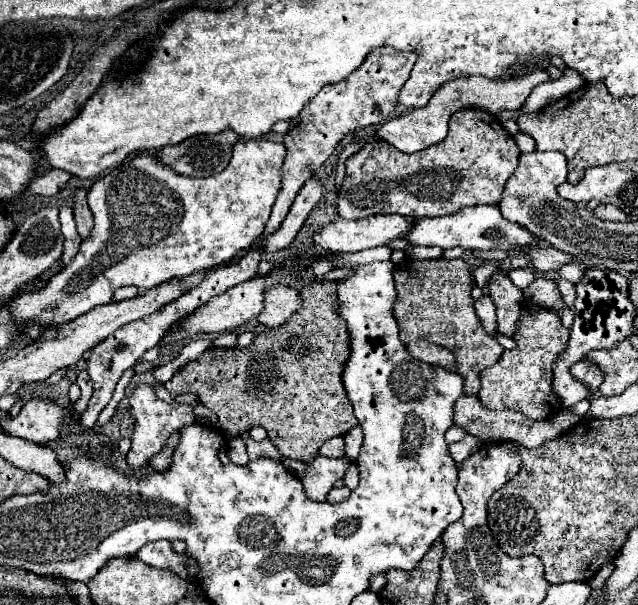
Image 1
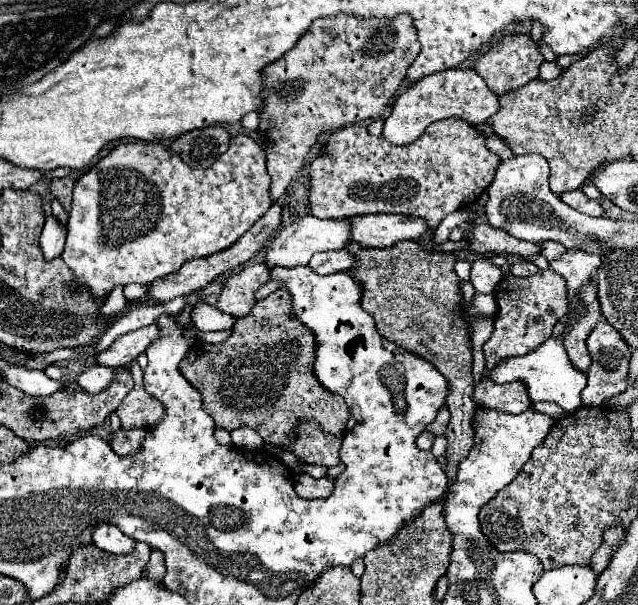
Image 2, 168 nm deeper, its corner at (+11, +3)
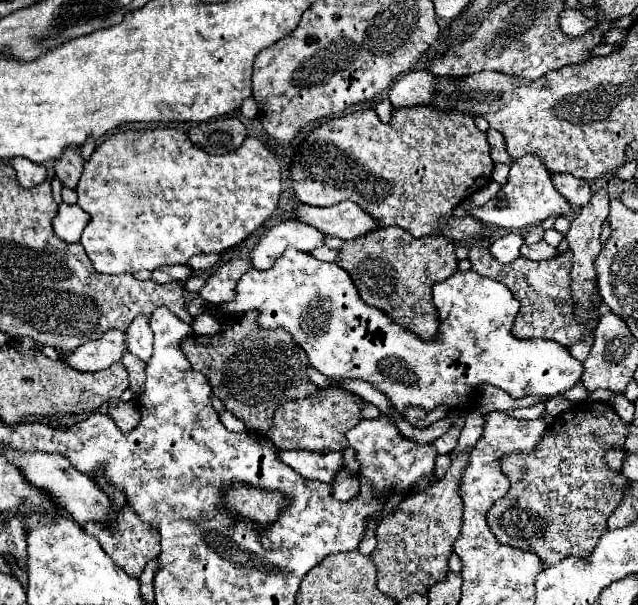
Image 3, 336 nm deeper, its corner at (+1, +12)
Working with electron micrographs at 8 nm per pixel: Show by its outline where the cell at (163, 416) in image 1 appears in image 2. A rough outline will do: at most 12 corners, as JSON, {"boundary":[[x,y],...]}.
{"boundary":[[129,363],[135,387],[117,407],[123,429],[149,427],[161,403],[143,389],[143,371]]}

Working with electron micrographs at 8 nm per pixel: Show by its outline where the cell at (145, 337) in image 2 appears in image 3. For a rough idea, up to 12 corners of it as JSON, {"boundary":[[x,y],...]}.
{"boundary":[[125,332],[75,348],[65,360],[75,370],[97,372],[119,362]]}

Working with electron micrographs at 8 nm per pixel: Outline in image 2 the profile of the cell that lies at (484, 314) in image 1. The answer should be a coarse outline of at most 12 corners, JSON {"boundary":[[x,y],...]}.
{"boundary":[[489,257],[471,265],[471,283],[477,293],[493,293],[503,277]]}

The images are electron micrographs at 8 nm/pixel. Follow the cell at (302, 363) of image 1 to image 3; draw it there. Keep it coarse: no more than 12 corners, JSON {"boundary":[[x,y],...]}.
{"boundary":[[245,312],[183,352],[265,434],[279,404],[319,392],[283,328]]}

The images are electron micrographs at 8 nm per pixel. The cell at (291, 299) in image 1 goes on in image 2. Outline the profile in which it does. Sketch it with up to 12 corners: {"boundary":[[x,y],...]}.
{"boundary":[[265,265],[229,275],[217,309],[245,317],[257,289],[267,279]]}

